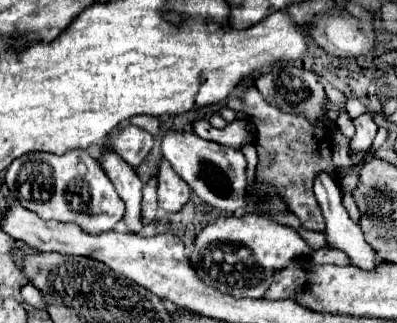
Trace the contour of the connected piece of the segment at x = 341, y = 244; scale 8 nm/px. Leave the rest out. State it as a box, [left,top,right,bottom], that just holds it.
[314,172,376,270]

